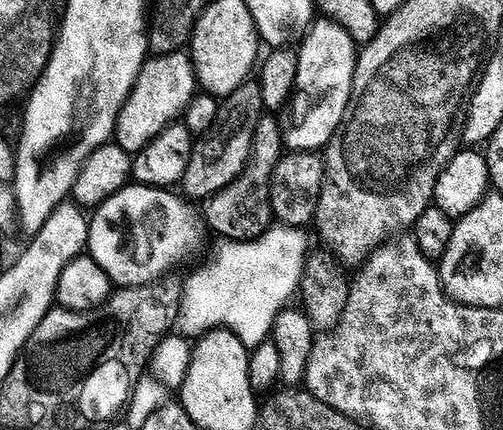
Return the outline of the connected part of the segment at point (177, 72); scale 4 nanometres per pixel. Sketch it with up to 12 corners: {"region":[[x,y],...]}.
{"region":[[184,51],[149,58],[120,110],[115,146],[135,153],[198,92]]}

